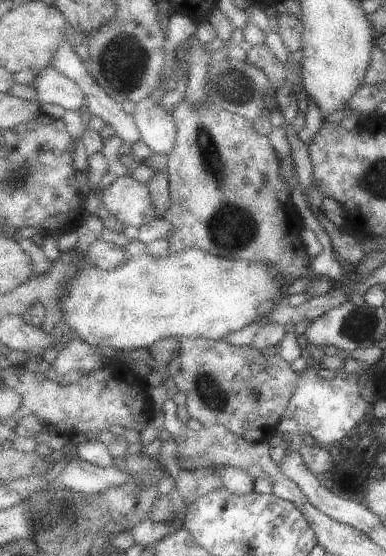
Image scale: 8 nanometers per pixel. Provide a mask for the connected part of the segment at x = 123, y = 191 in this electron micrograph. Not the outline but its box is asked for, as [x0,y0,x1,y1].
[101,176,161,227]

